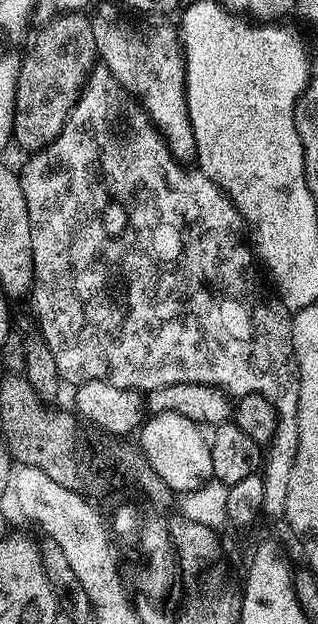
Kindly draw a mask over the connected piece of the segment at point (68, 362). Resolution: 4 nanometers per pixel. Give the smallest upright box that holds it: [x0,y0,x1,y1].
[18,64,299,519]

